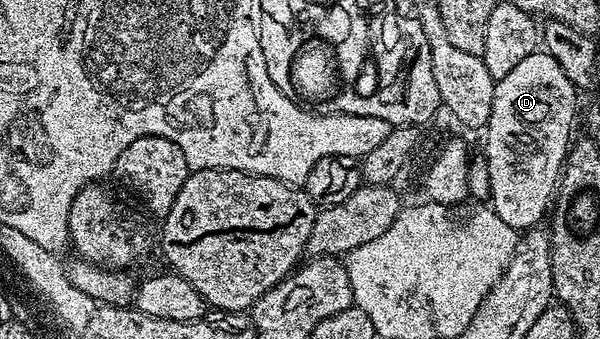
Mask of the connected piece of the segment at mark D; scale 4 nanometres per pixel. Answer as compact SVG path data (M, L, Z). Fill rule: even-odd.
M545 50L532 52L512 73L495 83L493 108L484 133L483 149L489 170L489 202L498 217L518 232L536 227L548 211L573 138L571 130L575 120L577 95L575 84L566 77L557 60Z

